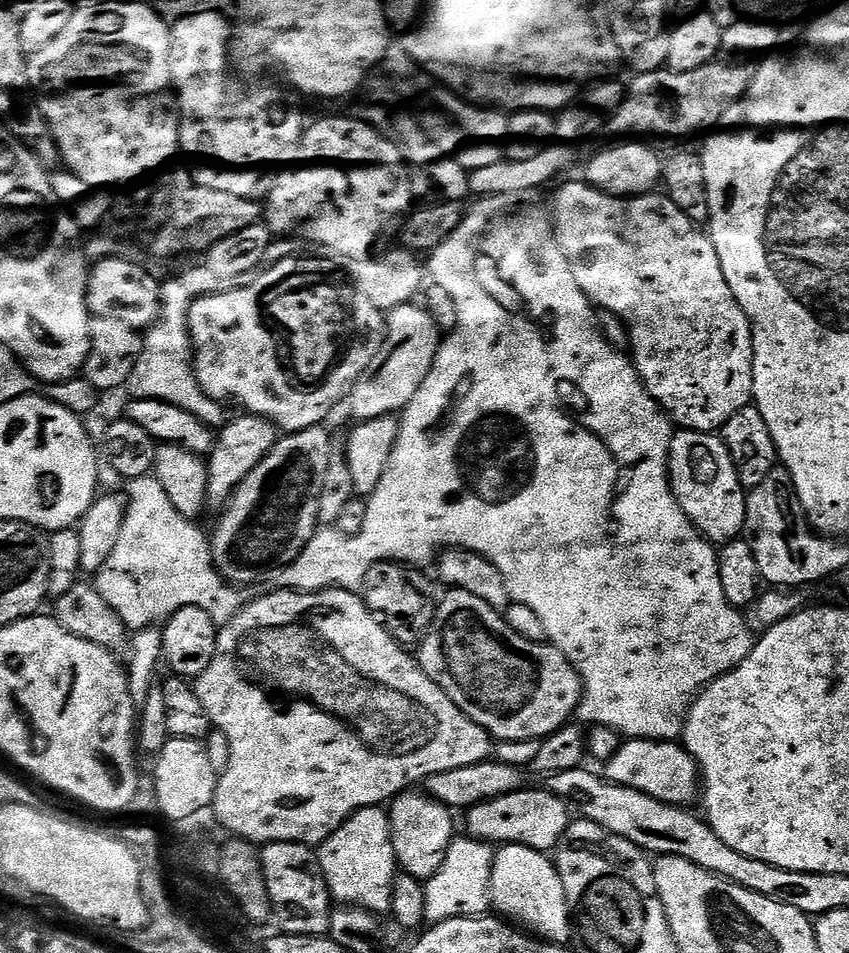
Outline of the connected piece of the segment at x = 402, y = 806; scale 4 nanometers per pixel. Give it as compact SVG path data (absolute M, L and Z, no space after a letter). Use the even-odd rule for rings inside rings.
M420 790L402 792L391 801L388 821L396 863L403 875L427 882L439 870L454 839L452 816L453 809L439 804Z

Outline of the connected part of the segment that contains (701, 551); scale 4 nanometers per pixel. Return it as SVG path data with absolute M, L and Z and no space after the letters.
M523 192L477 199L476 205L465 211L464 221L458 230L454 230L442 246L431 252L426 272L432 284L440 284L442 290L450 290L454 310L458 310L456 329L441 339L426 382L422 382L418 394L410 398L399 417L398 442L390 454L382 482L378 482L378 490L367 497L368 509L362 530L358 530L356 536L347 536L337 532L335 527L321 527L312 535L306 550L302 550L298 558L275 573L275 587L290 592L321 592L327 588L345 588L348 592L356 592L363 585L366 574L370 574L370 566L375 564L391 562L425 566L432 559L433 563L443 548L484 556L498 566L498 574L506 578L509 597L515 603L530 606L530 610L538 614L539 620L546 625L551 644L576 667L580 681L584 683L584 697L576 708L581 725L612 728L621 737L633 740L676 742L681 739L684 722L688 719L689 701L747 658L754 643L754 628L741 609L726 602L722 578L718 578L720 558L717 549L694 527L690 518L686 518L672 493L672 484L668 480L668 451L674 435L672 421L645 390L635 363L625 353L615 352L605 342L596 324L594 305L582 286L574 282L566 254L560 252L549 209L545 205L543 208L536 198L536 192Z

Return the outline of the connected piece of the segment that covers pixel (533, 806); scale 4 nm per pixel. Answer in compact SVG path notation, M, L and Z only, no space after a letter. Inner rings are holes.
M525 786L518 792L495 796L493 800L486 800L483 804L475 804L473 808L467 809L467 835L473 840L483 840L493 846L521 844L545 854L559 849L560 840L570 823L568 808L564 805L567 803L553 792L540 788Z

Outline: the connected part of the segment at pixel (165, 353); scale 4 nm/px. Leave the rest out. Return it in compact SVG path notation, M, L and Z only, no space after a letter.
M188 268L161 283L160 319L143 333L144 349L130 374L126 392L133 400L157 400L176 406L178 410L186 410L186 414L192 414L206 427L219 430L228 423L230 413L221 401L210 398L198 382L192 337L188 334L188 311L199 296L225 291L226 282L213 272L200 268Z

